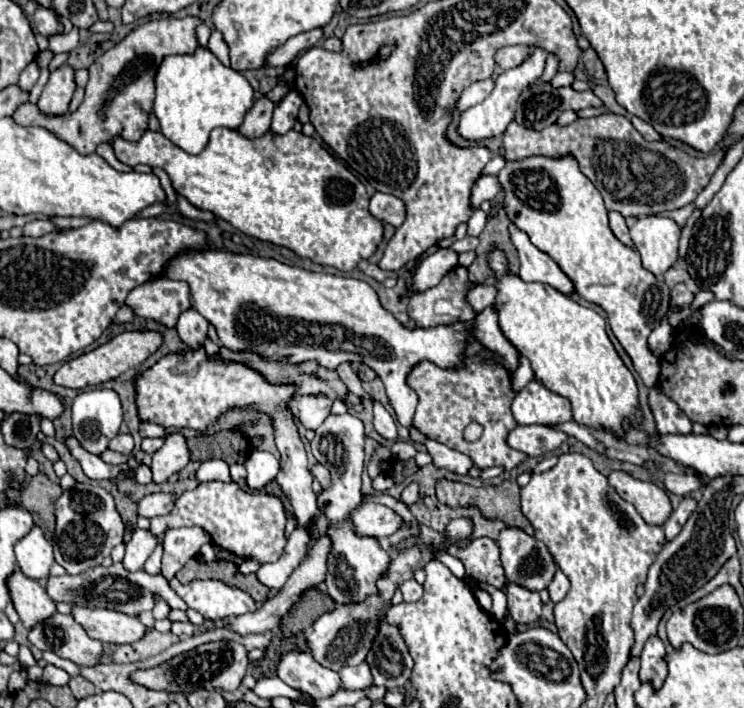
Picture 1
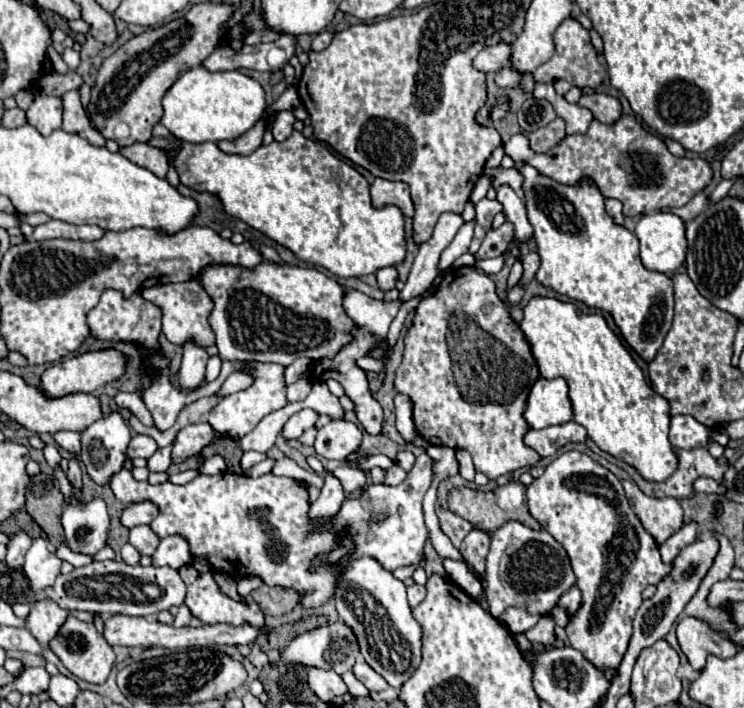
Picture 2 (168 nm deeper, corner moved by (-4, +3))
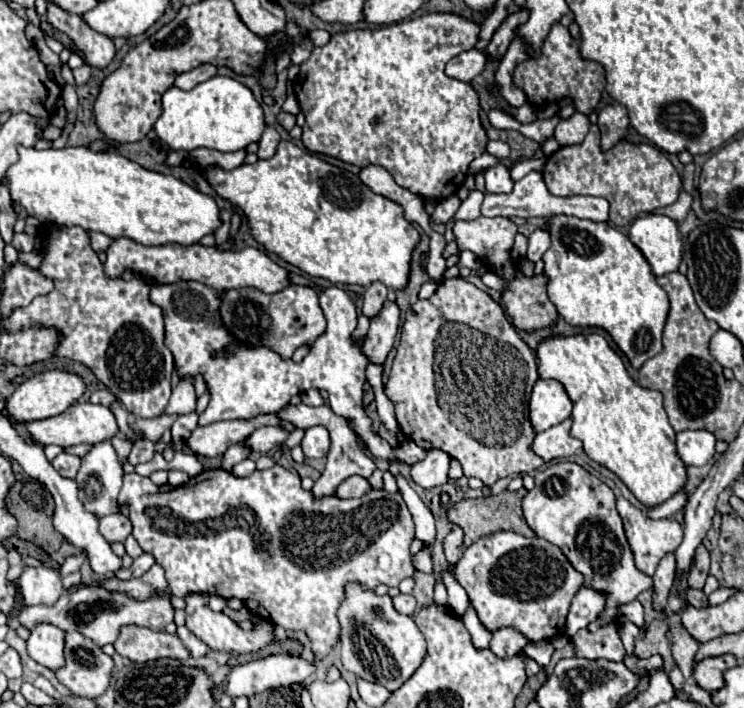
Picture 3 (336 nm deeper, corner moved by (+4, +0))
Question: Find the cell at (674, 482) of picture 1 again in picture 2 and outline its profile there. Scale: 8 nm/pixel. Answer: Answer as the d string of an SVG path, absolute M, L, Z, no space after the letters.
M698 477L694 483L692 483L692 489L696 491L696 493L722 493L724 491L724 487L718 483L718 481L714 481L714 479L710 479L710 477Z

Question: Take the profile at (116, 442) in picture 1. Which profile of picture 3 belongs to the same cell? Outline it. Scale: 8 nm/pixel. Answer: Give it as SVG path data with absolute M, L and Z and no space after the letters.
M142 438L142 440L138 440L138 442L132 446L132 452L130 452L130 456L128 456L128 462L136 466L136 464L140 464L140 462L148 462L148 460L152 460L154 454L156 454L154 444L152 444L150 440Z

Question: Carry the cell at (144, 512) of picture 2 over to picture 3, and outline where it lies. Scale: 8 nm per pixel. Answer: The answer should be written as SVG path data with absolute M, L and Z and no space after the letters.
M110 514L100 518L100 534L106 538L108 544L124 542L130 532L132 532L132 522L122 514Z

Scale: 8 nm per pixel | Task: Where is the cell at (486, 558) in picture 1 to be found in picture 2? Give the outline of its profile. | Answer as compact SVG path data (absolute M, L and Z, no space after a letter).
M472 529L466 539L460 545L460 555L480 573L480 579L484 579L484 559L488 555L490 547L490 535L480 529Z

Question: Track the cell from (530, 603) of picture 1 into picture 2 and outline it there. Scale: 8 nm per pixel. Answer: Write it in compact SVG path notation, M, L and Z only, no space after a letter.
M508 607L508 611L504 611L504 615L498 617L512 635L518 635L530 627L534 627L540 619L540 615L532 615L528 611L524 611L522 607Z

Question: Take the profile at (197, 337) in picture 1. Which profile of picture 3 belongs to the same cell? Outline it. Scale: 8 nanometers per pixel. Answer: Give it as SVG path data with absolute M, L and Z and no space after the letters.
M180 378L176 388L172 390L172 398L164 410L164 414L190 414L196 410L196 394L190 378Z

